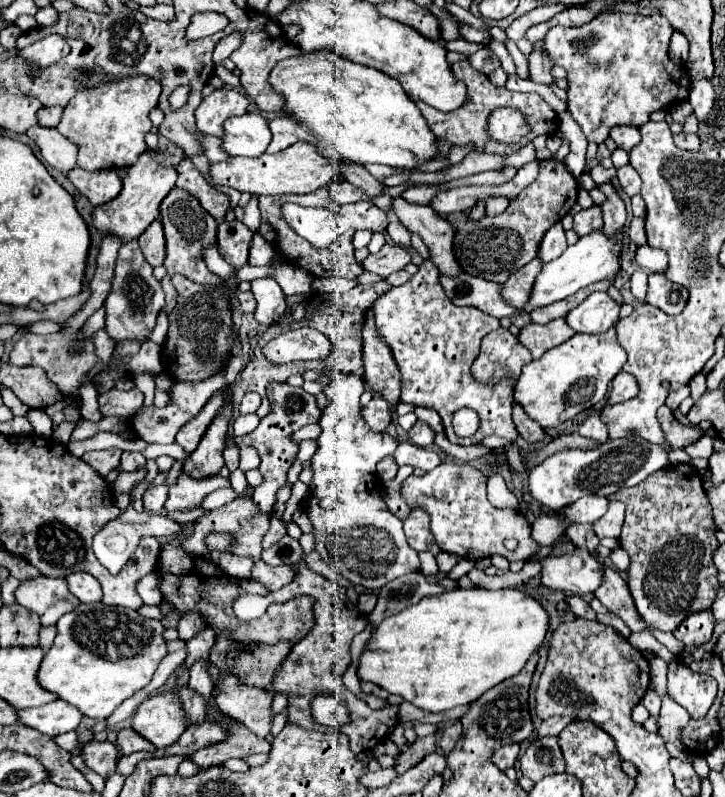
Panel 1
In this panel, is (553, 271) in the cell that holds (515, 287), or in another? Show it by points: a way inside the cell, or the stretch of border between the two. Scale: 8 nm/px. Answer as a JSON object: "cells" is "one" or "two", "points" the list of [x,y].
{"cells":"two","points":[[524,309],[524,306],[527,306],[530,301],[536,278],[542,271],[545,263]]}

